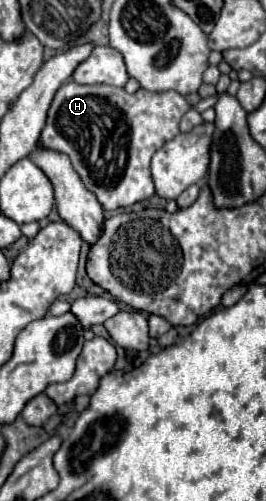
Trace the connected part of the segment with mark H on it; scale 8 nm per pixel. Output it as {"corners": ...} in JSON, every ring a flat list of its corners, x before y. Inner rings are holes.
{"corners":[[68,81,56,91,52,99,52,105,48,109,48,121,40,135,40,147,68,155,74,171,80,175,86,189,96,195,96,199,106,211,114,211,118,207,128,207,138,201,150,199,156,193,150,175,152,155,162,149,166,141,174,139,180,133,178,123,182,113,186,113,188,109,190,105,186,97,182,99,182,95,174,91,152,93,146,89,138,89,134,95,128,95,124,87,80,85,76,81]]}

